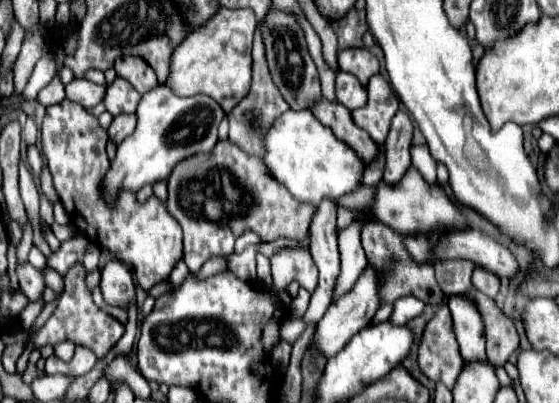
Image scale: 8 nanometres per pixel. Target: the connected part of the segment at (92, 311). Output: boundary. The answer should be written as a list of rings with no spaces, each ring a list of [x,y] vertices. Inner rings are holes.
[[[78,262],[76,266],[72,266],[68,270],[68,274],[64,276],[64,284],[66,284],[66,290],[64,294],[60,296],[58,300],[58,306],[56,310],[52,312],[52,316],[48,318],[46,326],[42,330],[38,330],[32,338],[28,334],[28,340],[34,342],[36,348],[40,346],[56,346],[64,340],[70,340],[78,346],[86,346],[90,350],[96,352],[98,358],[102,358],[110,348],[116,346],[116,342],[122,338],[124,334],[124,324],[120,324],[116,318],[112,318],[110,314],[102,312],[94,302],[92,302],[92,294],[90,294],[90,288],[86,286],[86,270],[84,270],[84,264]]]

